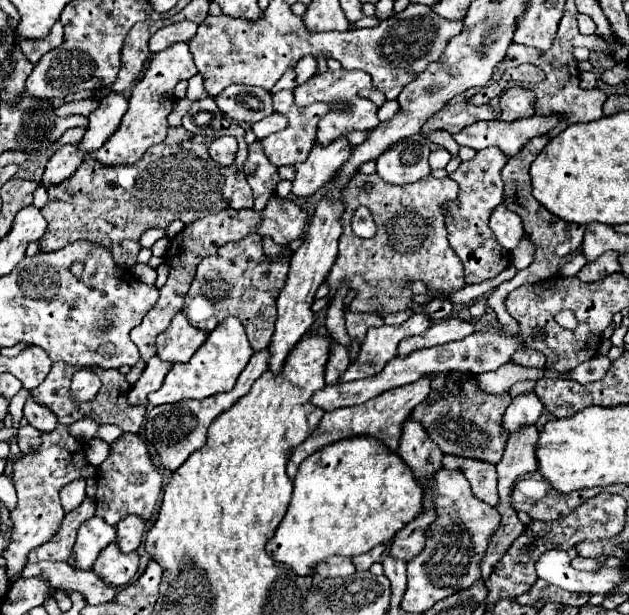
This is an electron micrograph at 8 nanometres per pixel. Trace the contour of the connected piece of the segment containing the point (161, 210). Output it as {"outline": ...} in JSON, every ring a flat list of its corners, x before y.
{"outline":[[231,123,223,135,233,135,239,141,239,155,231,165,219,165,209,157,213,137,191,135,183,127,169,129,167,139,161,145,153,145,137,165,103,167,93,159,85,159,69,181,47,189,49,201,41,213,49,225,37,241,39,251,57,251,73,241,85,239,95,245,105,245,119,267,133,267,141,249,139,237,147,229,165,229,175,219,189,225,227,207,251,209,253,193,243,173,247,159,245,129]]}

